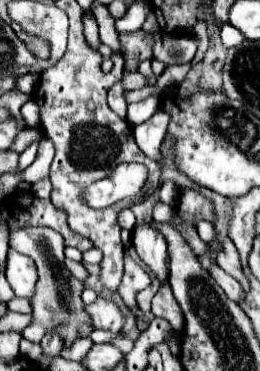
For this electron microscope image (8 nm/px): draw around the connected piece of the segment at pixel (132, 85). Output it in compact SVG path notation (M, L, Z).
M124 72L124 88L126 90L136 90L136 88L142 88L144 84L146 82L144 82L144 78L138 72L132 72L132 74Z

